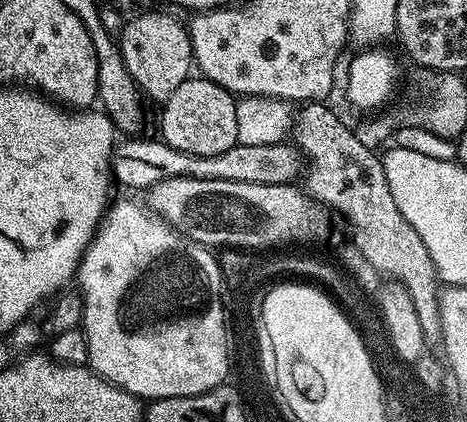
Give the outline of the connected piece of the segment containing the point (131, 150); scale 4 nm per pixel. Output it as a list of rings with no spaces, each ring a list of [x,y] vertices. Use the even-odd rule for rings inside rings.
[[[134,138],[131,142],[119,141],[115,145],[110,169],[117,185],[119,182],[122,186],[142,191],[169,178],[240,180],[240,184],[290,184],[297,174],[299,177],[300,154],[293,145],[280,141],[276,144],[238,144],[228,148],[228,152],[220,152],[220,156],[192,156],[161,140],[149,142],[146,138]]]

